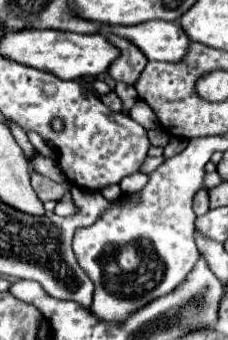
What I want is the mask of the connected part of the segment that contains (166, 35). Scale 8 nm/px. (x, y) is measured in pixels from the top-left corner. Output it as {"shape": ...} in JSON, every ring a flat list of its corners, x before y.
{"shape":[[145,21,133,27,109,27,103,25,99,29,101,35,119,35,133,43,149,61,181,61,187,53,189,37,185,31,173,21]]}

